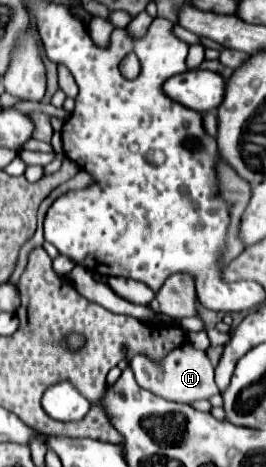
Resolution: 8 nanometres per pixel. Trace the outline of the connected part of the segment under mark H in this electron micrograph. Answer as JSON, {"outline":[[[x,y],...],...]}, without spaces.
{"outline":[[[186,343],[181,349],[175,349],[167,355],[167,361],[163,365],[151,365],[147,357],[135,357],[131,359],[131,369],[135,375],[135,381],[139,387],[167,399],[167,401],[177,401],[177,403],[187,403],[191,405],[193,401],[199,399],[211,399],[213,395],[219,393],[215,379],[213,379],[213,365],[205,351],[197,351]]]}

